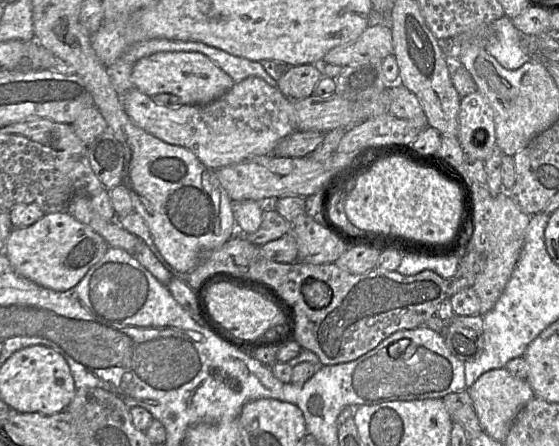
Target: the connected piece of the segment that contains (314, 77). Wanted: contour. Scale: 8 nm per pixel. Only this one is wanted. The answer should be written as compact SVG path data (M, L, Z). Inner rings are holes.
M305 64L288 67L277 81L277 89L292 101L307 98L322 78L320 64Z

